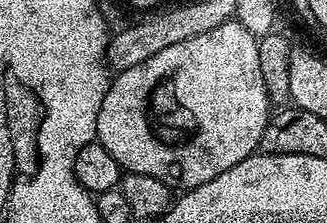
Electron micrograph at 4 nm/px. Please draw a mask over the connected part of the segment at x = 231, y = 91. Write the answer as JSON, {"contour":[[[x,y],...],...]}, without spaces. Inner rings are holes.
{"contour":[[[232,19],[226,21],[221,27],[213,27],[213,31],[205,35],[197,35],[193,39],[185,39],[185,43],[173,43],[173,47],[165,47],[165,51],[157,51],[153,59],[145,59],[133,67],[116,72],[101,103],[101,111],[97,115],[95,136],[103,144],[105,151],[109,151],[113,159],[117,159],[120,170],[161,179],[161,183],[165,183],[172,191],[186,191],[201,187],[201,183],[209,183],[209,179],[217,179],[221,171],[229,171],[229,167],[237,167],[241,159],[250,157],[256,152],[263,144],[263,132],[272,116],[273,106],[265,91],[265,79],[261,77],[259,42],[244,25]]]}

